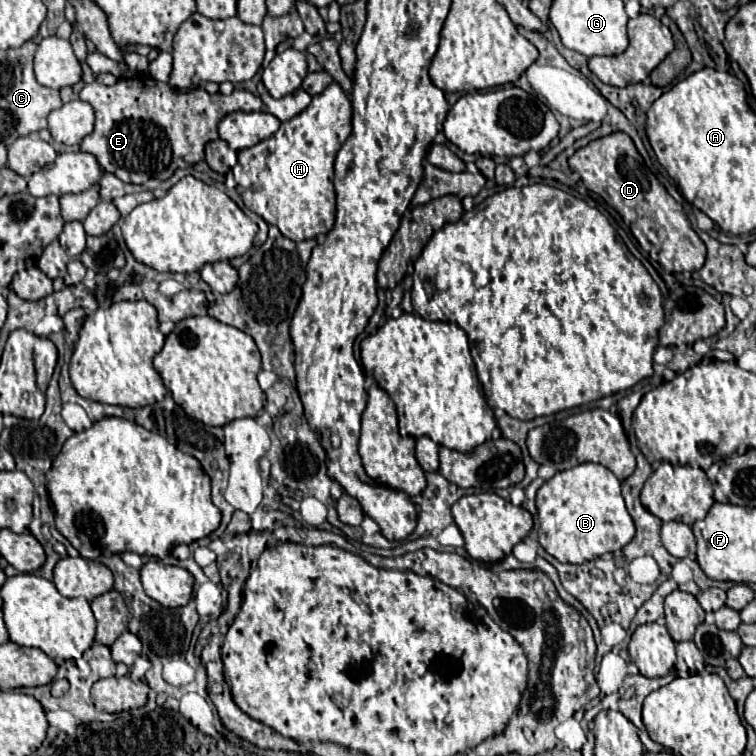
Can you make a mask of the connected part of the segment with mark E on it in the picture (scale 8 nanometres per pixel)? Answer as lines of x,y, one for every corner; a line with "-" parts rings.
138,74
132,78
118,80
114,86
102,86
98,82
86,84
80,92
80,98
88,100
96,112
94,132
80,142
82,152
90,152
92,156
96,156
98,164
106,172
118,176
122,182
132,182
132,184
146,184
150,178
168,180
178,168
186,168
204,160
204,146
210,140
216,140
216,126
226,114
236,110
242,112
262,110
262,100
242,88
236,88
230,96
222,96
222,94
210,96
204,88
178,94
172,92
168,84
158,82
148,74

